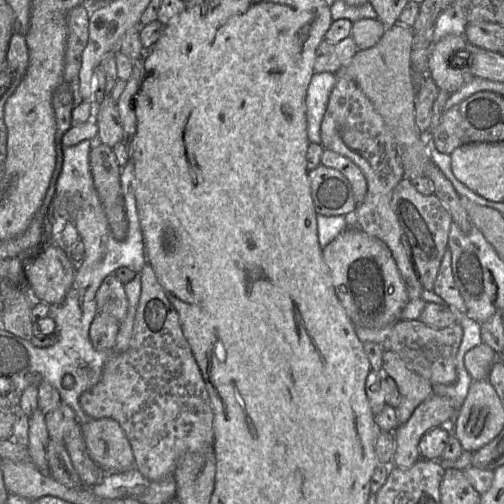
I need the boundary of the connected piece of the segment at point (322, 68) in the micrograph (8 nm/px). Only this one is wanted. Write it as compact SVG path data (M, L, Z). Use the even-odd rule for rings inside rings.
M352 37L337 43L323 40L316 50L314 73L337 73L347 66L357 53L358 48Z

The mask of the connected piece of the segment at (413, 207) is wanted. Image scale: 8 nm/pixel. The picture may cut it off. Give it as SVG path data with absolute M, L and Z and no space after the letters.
M402 179L393 190L392 208L407 237L411 248L412 261L424 290L432 291L442 258L448 248L448 237L453 223L452 216L435 195L423 195L412 185L410 179Z

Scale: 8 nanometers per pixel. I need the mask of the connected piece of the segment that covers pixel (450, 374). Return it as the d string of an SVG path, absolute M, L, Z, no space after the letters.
M398 320L393 324L389 337L383 342L385 350L397 353L406 366L432 385L450 385L457 380L456 356L463 337L459 322L454 325L434 329L418 320Z

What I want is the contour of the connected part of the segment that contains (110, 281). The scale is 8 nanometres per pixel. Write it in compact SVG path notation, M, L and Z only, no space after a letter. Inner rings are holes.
M115 274L107 276L96 293L97 313L104 313L114 317L119 323L127 313L128 301L124 284Z

